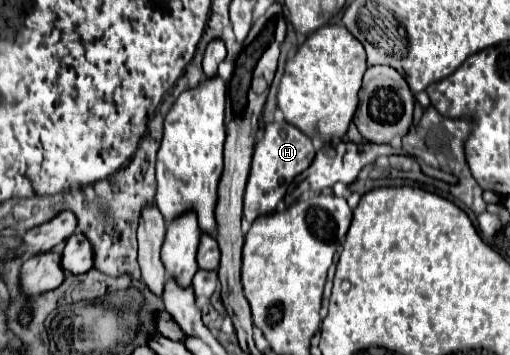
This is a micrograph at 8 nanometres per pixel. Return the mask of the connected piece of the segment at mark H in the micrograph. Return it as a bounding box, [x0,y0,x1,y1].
[245,122,315,222]

